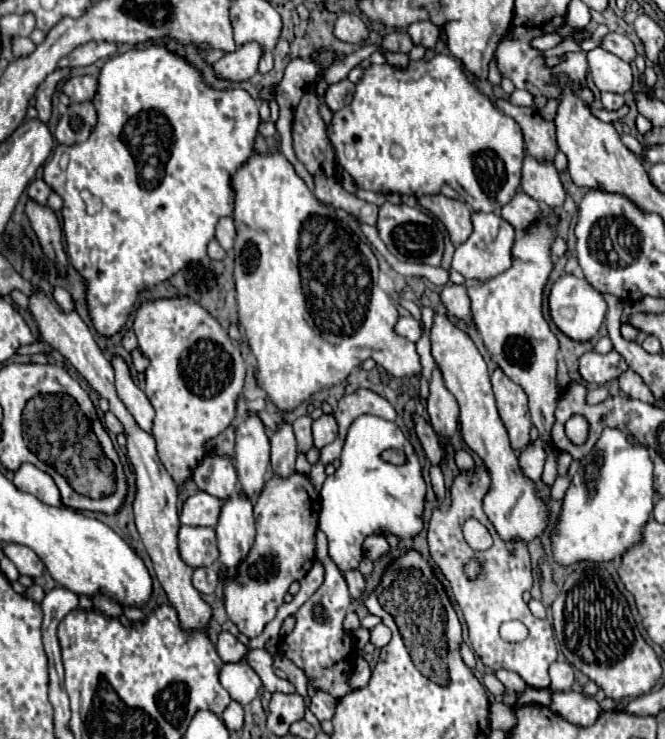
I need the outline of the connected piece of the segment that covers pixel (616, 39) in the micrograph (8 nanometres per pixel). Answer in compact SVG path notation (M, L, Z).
M608 33L602 39L600 47L606 49L606 51L610 51L610 53L614 53L614 55L618 55L620 59L624 59L628 63L634 61L634 57L636 57L636 51L634 51L632 41L628 37L624 37L624 35L618 35L618 33Z

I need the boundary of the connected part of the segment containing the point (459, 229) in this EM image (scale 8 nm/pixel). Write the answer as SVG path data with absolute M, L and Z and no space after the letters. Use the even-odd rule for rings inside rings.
M440 193L440 195L420 197L418 203L420 203L420 207L428 209L444 223L454 247L462 245L470 237L470 233L472 233L470 207L464 201L454 201Z

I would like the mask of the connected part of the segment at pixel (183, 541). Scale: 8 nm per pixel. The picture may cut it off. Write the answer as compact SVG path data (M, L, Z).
M180 527L180 557L190 567L210 567L218 561L216 533L212 527Z

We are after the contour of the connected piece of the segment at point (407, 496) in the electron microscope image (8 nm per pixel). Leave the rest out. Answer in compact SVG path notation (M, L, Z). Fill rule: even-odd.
M360 415L348 429L340 467L324 481L320 491L318 527L328 537L330 557L338 569L348 571L358 567L366 535L390 531L396 537L414 537L422 529L424 495L426 485L418 457L400 427L394 421L386 421L376 415ZM402 447L406 453L406 463L400 467L386 463L380 457L386 449Z

